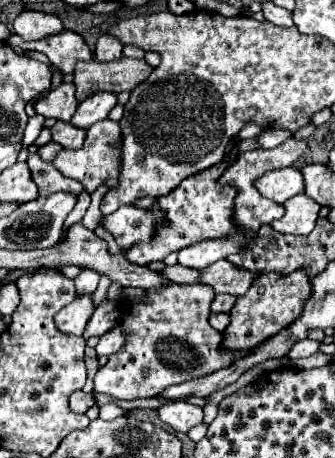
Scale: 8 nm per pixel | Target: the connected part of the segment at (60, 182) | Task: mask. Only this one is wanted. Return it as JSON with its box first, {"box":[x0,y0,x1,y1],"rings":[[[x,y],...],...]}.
{"box":[28,154,82,198],"rings":[[[30,154],[28,166],[30,166],[32,179],[38,186],[38,196],[40,198],[48,198],[54,192],[70,192],[74,196],[78,196],[82,192],[80,182],[62,176],[53,164],[42,162],[38,158],[38,154]]]}

